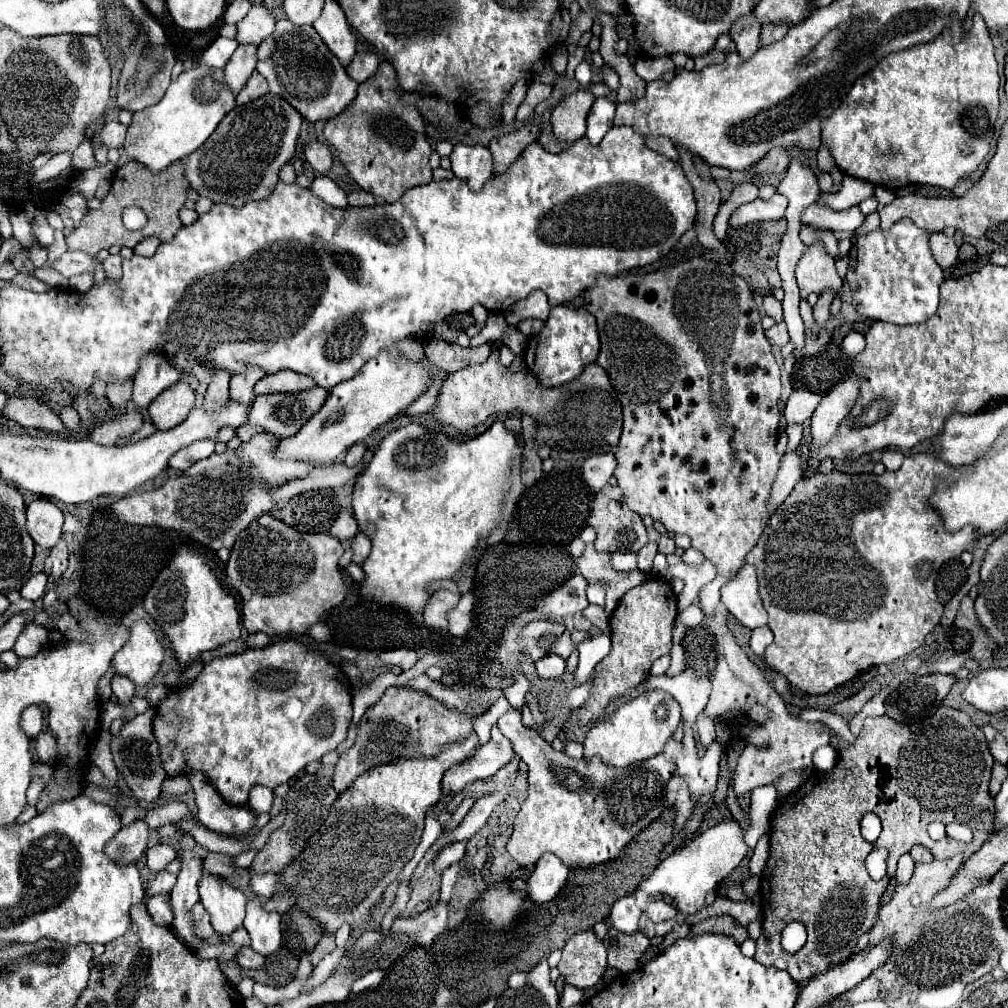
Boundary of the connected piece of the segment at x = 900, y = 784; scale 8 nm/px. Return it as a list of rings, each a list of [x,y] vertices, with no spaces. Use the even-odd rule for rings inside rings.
[[[940,706],[940,718],[938,718],[938,724],[918,724],[918,726],[910,726],[910,724],[898,724],[898,722],[892,722],[888,716],[878,716],[878,718],[866,718],[864,720],[864,726],[858,734],[858,738],[844,746],[840,752],[838,752],[838,762],[836,766],[830,770],[830,772],[812,772],[808,782],[802,784],[796,792],[792,792],[788,798],[784,798],[782,806],[774,812],[774,818],[772,818],[772,830],[770,830],[770,858],[766,862],[766,868],[762,872],[762,894],[760,894],[760,906],[762,906],[762,934],[760,938],[756,940],[756,960],[762,964],[762,966],[774,966],[774,968],[780,968],[780,970],[788,970],[792,978],[796,978],[798,982],[804,982],[804,980],[812,980],[816,974],[822,974],[826,972],[832,964],[840,964],[840,962],[846,962],[856,950],[858,950],[858,938],[866,932],[870,932],[870,928],[876,924],[878,920],[878,914],[880,914],[880,898],[890,882],[890,878],[894,878],[896,874],[896,862],[902,854],[908,854],[912,850],[912,846],[920,844],[924,848],[928,848],[934,858],[938,860],[946,860],[946,858],[952,858],[956,854],[972,854],[976,852],[986,840],[988,840],[988,834],[992,832],[994,828],[994,800],[992,796],[988,794],[988,782],[990,782],[990,772],[992,772],[992,756],[988,752],[988,746],[986,746],[986,738],[982,734],[982,730],[970,720],[970,716],[966,712],[960,712],[960,710],[952,710],[952,708],[946,708],[946,706]],[[868,812],[874,812],[880,816],[882,820],[882,834],[878,836],[876,842],[866,842],[860,834],[860,820],[864,814]],[[874,848],[886,848],[888,850],[888,868],[886,868],[886,876],[878,882],[874,882],[868,872],[866,872],[866,866],[864,866],[864,860],[866,856],[874,850]],[[792,920],[796,922],[802,922],[806,926],[806,932],[808,932],[808,940],[804,944],[804,948],[800,948],[800,952],[796,954],[788,954],[782,946],[780,946],[780,934],[784,930],[786,924],[790,924]]]

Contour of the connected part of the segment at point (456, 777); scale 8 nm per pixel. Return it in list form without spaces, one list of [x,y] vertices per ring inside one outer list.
[[[492,726],[492,738],[482,744],[476,754],[446,770],[442,778],[442,800],[450,794],[462,792],[468,784],[492,776],[498,768],[506,766],[514,756],[512,742],[502,736],[498,726]]]

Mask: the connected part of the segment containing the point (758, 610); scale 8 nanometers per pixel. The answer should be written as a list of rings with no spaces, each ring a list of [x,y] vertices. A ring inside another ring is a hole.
[[[744,564],[738,576],[722,588],[722,604],[746,628],[760,628],[768,622],[768,614],[758,596],[756,570],[750,564]]]

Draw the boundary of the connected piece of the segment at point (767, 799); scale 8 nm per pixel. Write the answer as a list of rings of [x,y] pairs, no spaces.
[[[758,786],[752,790],[752,798],[750,798],[750,826],[744,832],[744,842],[748,848],[754,848],[756,842],[760,840],[760,836],[764,836],[770,828],[768,824],[768,816],[772,814],[774,806],[776,806],[776,788],[770,786]]]

